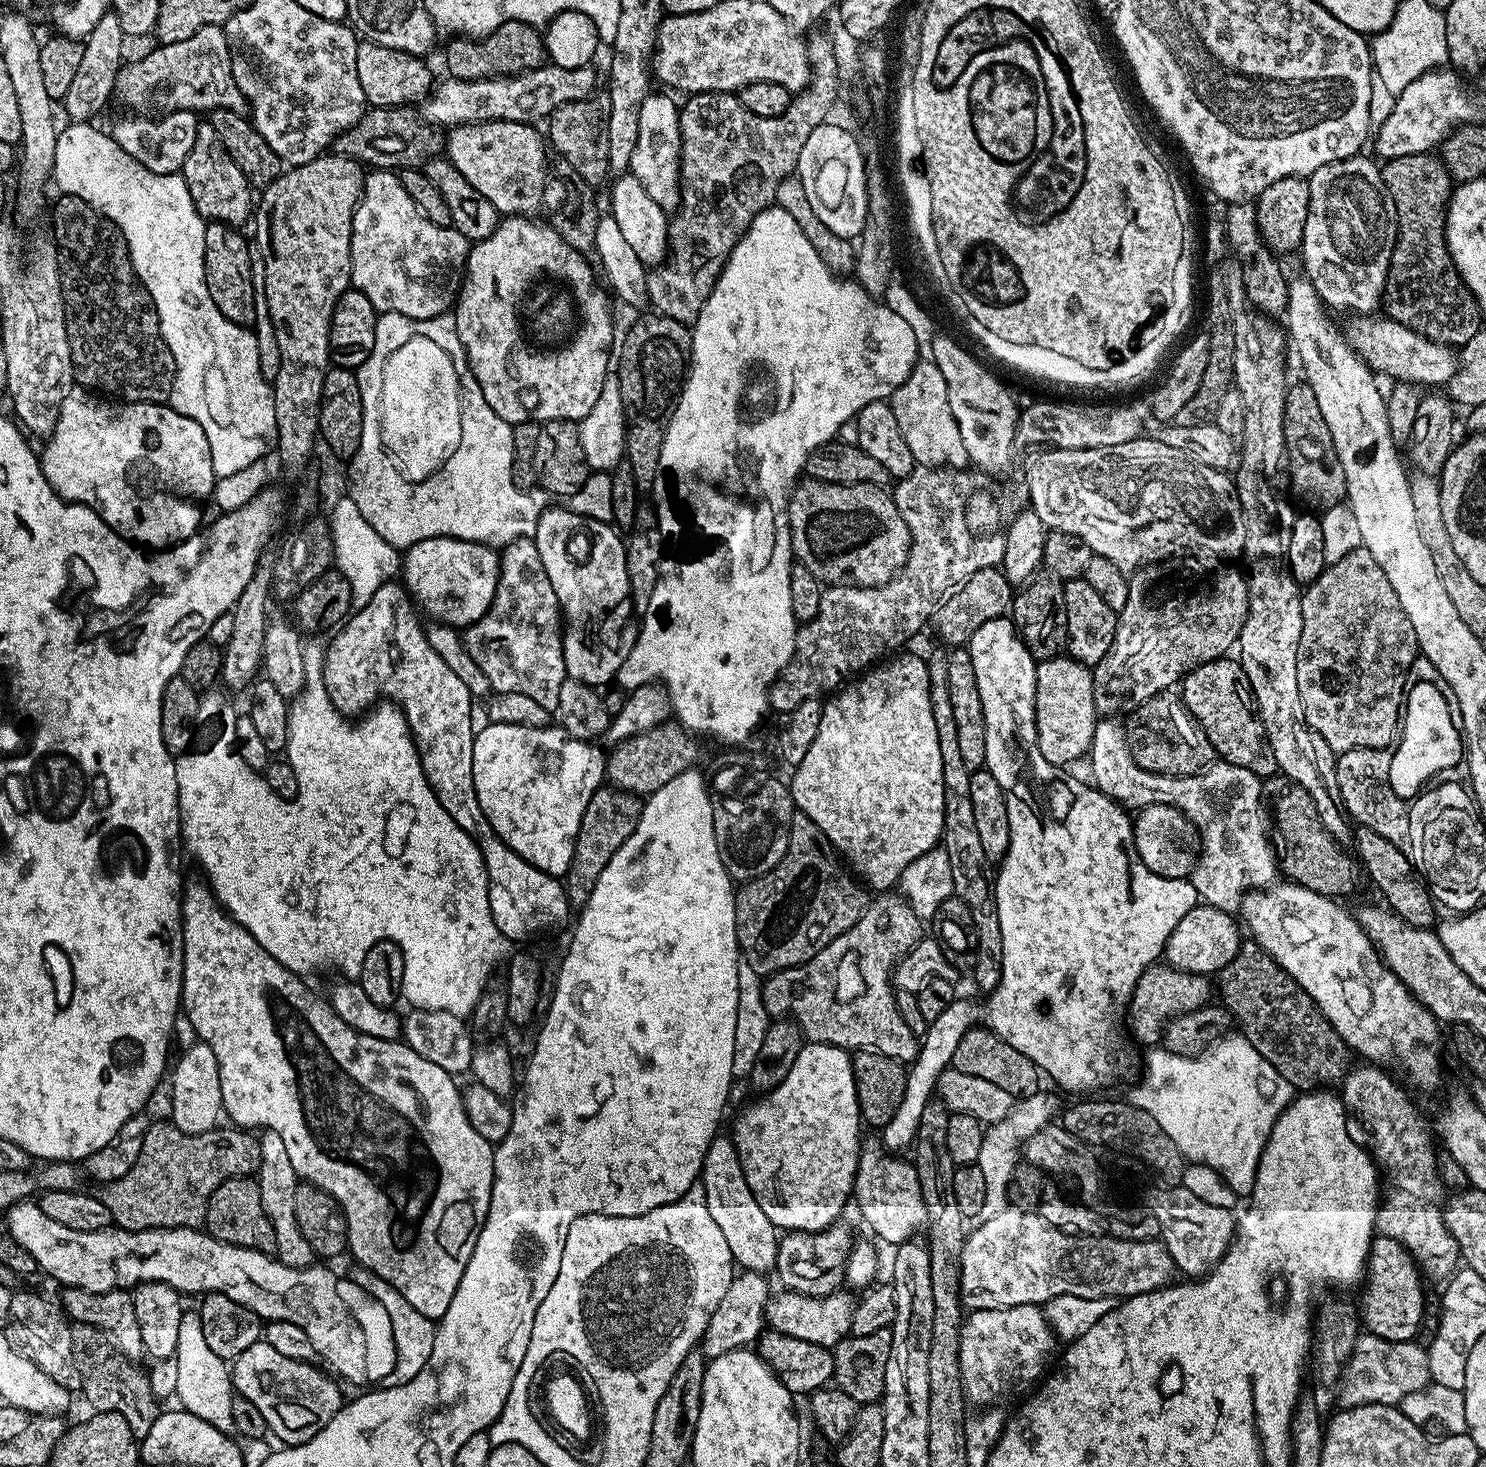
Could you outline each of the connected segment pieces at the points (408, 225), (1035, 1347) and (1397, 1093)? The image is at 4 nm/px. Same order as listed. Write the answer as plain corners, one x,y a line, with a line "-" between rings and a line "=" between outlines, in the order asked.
395,171
367,173
364,193
352,219
351,287
366,294
377,313
393,312
415,320
445,315
464,283
470,242
454,227
434,226
406,194
=
1023,1304
998,1310
969,1311
960,1325
960,1377
967,1403
996,1406
999,1400
1031,1393
1045,1379
1056,1344
1058,1345
1058,1337
1045,1318
1043,1307
=
1360,1062
1357,1068
1348,1068
1342,1081
1344,1107
1364,1123
1372,1139
1372,1159
1386,1185
1386,1195
1376,1210
1375,1231
1402,1242
1405,1252
1416,1261
1429,1281
1444,1282
1461,1267
1462,1261
1458,1242
1454,1242
1444,1224
1442,1209
1446,1203
1446,1189
1440,1184
1436,1169
1437,1149
1432,1148
1434,1132
1420,1117
1407,1090
1400,1088
1399,1082
1380,1068
1383,1067
1372,1062

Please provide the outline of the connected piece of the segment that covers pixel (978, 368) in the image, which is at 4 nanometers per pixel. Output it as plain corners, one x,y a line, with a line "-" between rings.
936,334
932,344
932,361
938,370
942,370
942,378
946,378
950,414
954,414
954,422
958,422
955,433
958,443
966,446
969,461
979,471
989,474
1006,471
1014,455
1018,405
1012,401
1011,394
958,341

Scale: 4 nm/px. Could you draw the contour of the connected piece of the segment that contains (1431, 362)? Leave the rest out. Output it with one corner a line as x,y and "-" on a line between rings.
1360,314
1346,327
1346,339
1352,349
1360,355
1361,360
1381,377
1393,376
1391,379
1405,384
1423,386
1423,384
1447,385
1448,379
1456,373
1458,356
1447,344
1439,344
1398,322
1377,317
1372,314

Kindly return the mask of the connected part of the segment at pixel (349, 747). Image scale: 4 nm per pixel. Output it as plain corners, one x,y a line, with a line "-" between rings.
310,642
304,644
304,661
306,678
304,688
299,696
291,701
288,710
288,746
286,761
293,767
298,790
292,797
280,796
267,785
263,775
257,769
246,766
242,754
236,749
237,709
228,705
226,697
220,690
209,690
200,697
198,710
198,735
191,748
176,760
176,781
178,782
178,806
180,807
180,830
182,844
192,851
194,859
204,871
203,879
216,896
216,901
229,916
243,926
251,936
256,937
258,946
270,954
270,958
283,960
286,970
297,974
312,972
315,968
337,968
339,975
345,979
356,980
362,974
369,948
377,943
376,932
385,932
391,943
402,950
404,973
402,974
402,996
412,1003
413,1009
446,1010
455,1016
471,1017
476,1008
482,990
488,985
497,971
496,963
509,955
510,941
504,937
502,930
494,926
494,914
490,914
488,897
488,879
486,866
480,862
480,856
469,843
464,832
436,808
437,799
426,774
420,765
420,755
412,740
412,731
404,717
404,711
391,702
380,702
367,714
361,715
353,723
349,717
335,708
328,697
324,685
325,649

